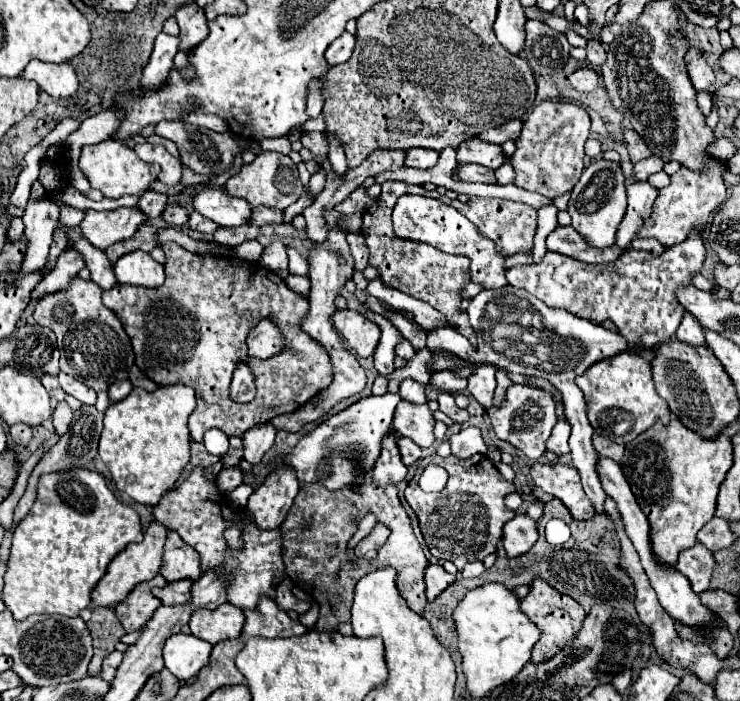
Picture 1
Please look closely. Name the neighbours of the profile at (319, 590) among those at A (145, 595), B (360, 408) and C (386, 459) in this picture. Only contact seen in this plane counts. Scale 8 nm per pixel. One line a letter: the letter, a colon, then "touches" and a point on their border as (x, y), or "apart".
A: apart
B: touches (327, 487)
C: touches (382, 484)

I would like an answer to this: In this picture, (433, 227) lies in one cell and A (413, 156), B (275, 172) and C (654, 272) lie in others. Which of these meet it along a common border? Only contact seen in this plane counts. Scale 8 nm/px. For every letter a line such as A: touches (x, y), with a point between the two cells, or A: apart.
A: apart
B: apart
C: touches (505, 276)

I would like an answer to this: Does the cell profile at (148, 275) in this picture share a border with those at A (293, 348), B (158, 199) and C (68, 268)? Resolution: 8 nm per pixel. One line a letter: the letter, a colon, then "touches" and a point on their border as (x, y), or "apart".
A: touches (146, 286)
B: apart
C: apart

